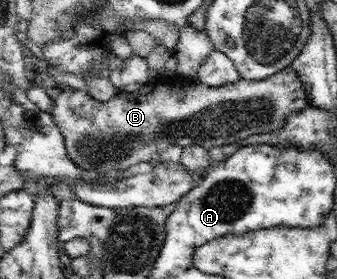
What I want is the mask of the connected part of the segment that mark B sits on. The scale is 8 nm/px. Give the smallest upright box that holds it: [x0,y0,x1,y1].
[51,65,311,176]

